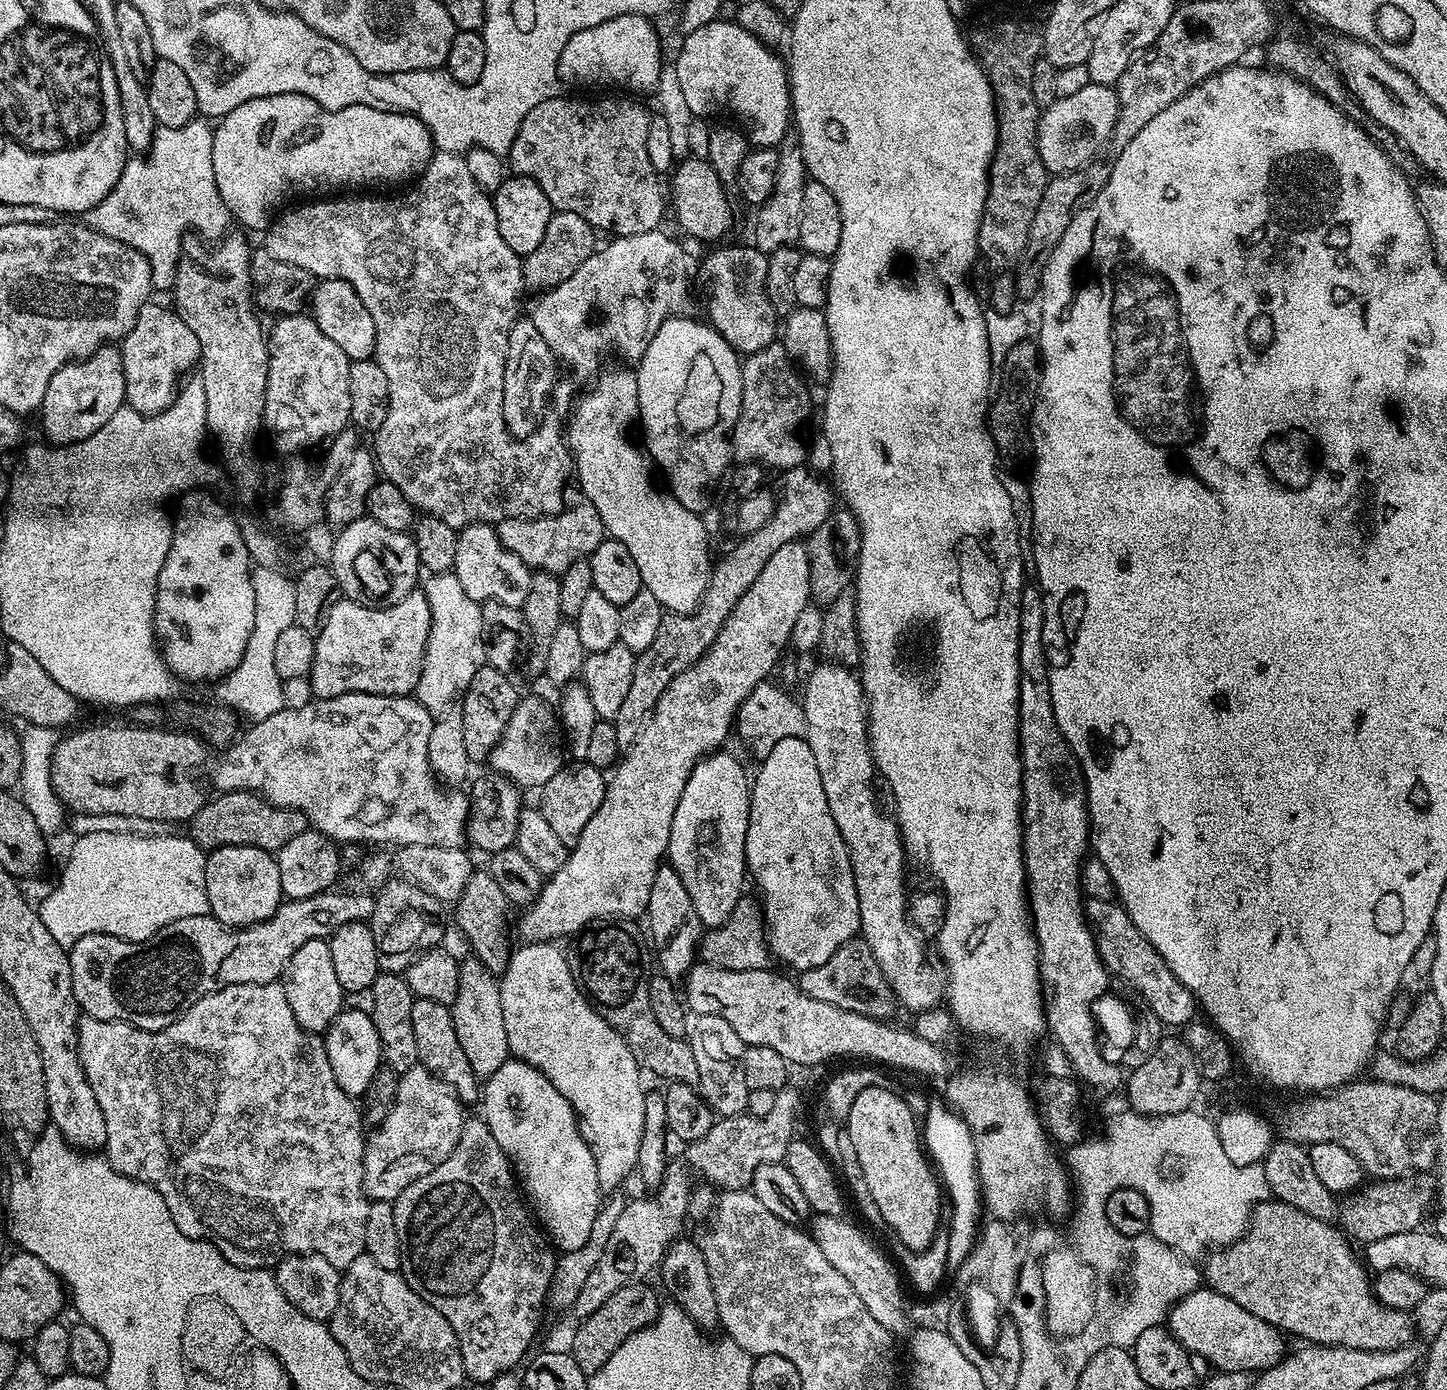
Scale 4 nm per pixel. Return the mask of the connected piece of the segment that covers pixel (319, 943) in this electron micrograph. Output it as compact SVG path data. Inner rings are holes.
M311 940L298 946L298 950L290 954L282 983L286 1002L290 1002L290 1010L294 1010L294 1018L298 1018L307 1032L327 1032L330 1022L334 1022L334 1018L345 1007L346 993L338 982L338 973L334 971L334 958L330 958L328 940Z

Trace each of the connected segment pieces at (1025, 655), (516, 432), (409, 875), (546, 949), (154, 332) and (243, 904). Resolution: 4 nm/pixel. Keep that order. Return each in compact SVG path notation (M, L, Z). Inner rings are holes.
M1028 586L1020 594L1020 750L1022 753L1022 767L1024 769L1024 802L1022 805L1022 823L1024 826L1024 866L1026 869L1026 880L1030 885L1030 912L1034 917L1034 927L1036 930L1036 939L1040 942L1040 978L1044 989L1044 999L1046 1001L1046 1026L1052 1032L1051 1039L1066 1050L1070 1058L1075 1075L1079 1077L1085 1085L1096 1088L1100 1084L1100 1064L1102 1065L1102 1049L1096 1030L1096 1019L1092 1016L1092 1007L1099 996L1105 995L1109 991L1108 980L1110 973L1108 967L1104 964L1104 959L1100 957L1100 951L1096 949L1096 937L1093 929L1090 927L1086 915L1086 897L1080 884L1080 870L1082 867L1082 858L1087 857L1090 852L1090 828L1088 818L1088 789L1084 787L1084 774L1080 770L1080 762L1075 752L1069 748L1064 735L1060 733L1060 727L1054 716L1052 709L1052 698L1050 696L1050 686L1048 685L1048 659L1044 653L1044 639L1042 630L1044 629L1044 593L1039 587Z
M517 318L512 321L512 328L508 331L508 345L506 346L506 366L504 367L504 381L502 382L502 410L504 414L504 425L508 427L508 433L514 438L527 438L533 436L535 432L541 427L540 415L544 412L544 407L548 404L548 395L552 392L552 387L556 384L556 368L558 368L558 361L554 353L550 350L550 346L546 344L545 339L541 334L538 334L537 327L534 322L527 318Z
M406 845L399 849L396 856L396 864L388 856L372 856L360 868L360 880L364 884L379 886L393 875L397 868L399 875L405 880L411 880L413 884L419 884L422 890L426 890L434 899L441 902L454 902L462 894L466 882L474 871L474 865L470 857L464 853L463 847L439 848L438 846Z
M528 942L512 953L504 975L499 977L502 998L502 1019L506 1021L509 1053L515 1059L534 1066L570 1102L580 1125L582 1138L594 1154L601 1193L612 1194L638 1162L638 1146L642 1139L643 1100L645 1086L640 1085L642 1069L637 1064L630 1046L601 1018L599 1011L582 991L569 957L556 949L552 942Z
M155 302L144 304L142 310L138 310L138 322L134 322L134 330L130 330L130 334L124 336L119 350L122 354L122 370L126 378L124 398L127 407L138 410L144 416L153 416L167 410L176 400L182 381L200 362L200 347L194 330L190 330L190 326L186 326L186 322L182 322L180 315L171 307L163 308Z
M222 846L207 853L206 894L209 913L228 928L266 922L279 910L284 891L275 855L254 846Z

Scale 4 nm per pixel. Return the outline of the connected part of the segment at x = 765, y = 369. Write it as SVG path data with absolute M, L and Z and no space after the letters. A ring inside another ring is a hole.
M780 342L743 357L742 406L730 437L732 456L737 461L762 464L768 470L798 468L805 463L806 440L800 435L812 412L812 396L796 370L797 365Z

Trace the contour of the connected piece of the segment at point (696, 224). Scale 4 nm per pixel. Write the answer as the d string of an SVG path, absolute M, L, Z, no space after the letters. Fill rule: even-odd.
M684 158L675 165L671 173L672 192L670 188L670 210L676 214L676 220L680 223L680 228L688 236L693 236L696 240L718 240L720 242L724 235L732 228L732 204L728 201L728 192L725 181L718 178L714 166L709 160L697 160L695 158Z

